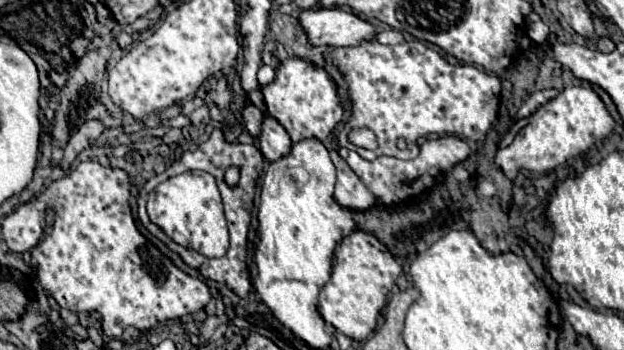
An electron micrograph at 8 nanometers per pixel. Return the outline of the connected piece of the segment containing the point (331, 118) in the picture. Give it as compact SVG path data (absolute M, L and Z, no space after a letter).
M286 58L278 66L276 80L266 86L266 90L262 88L262 92L266 92L268 112L286 128L292 142L300 142L304 138L324 140L344 118L342 100L336 94L334 80L322 66L316 66L304 58Z

